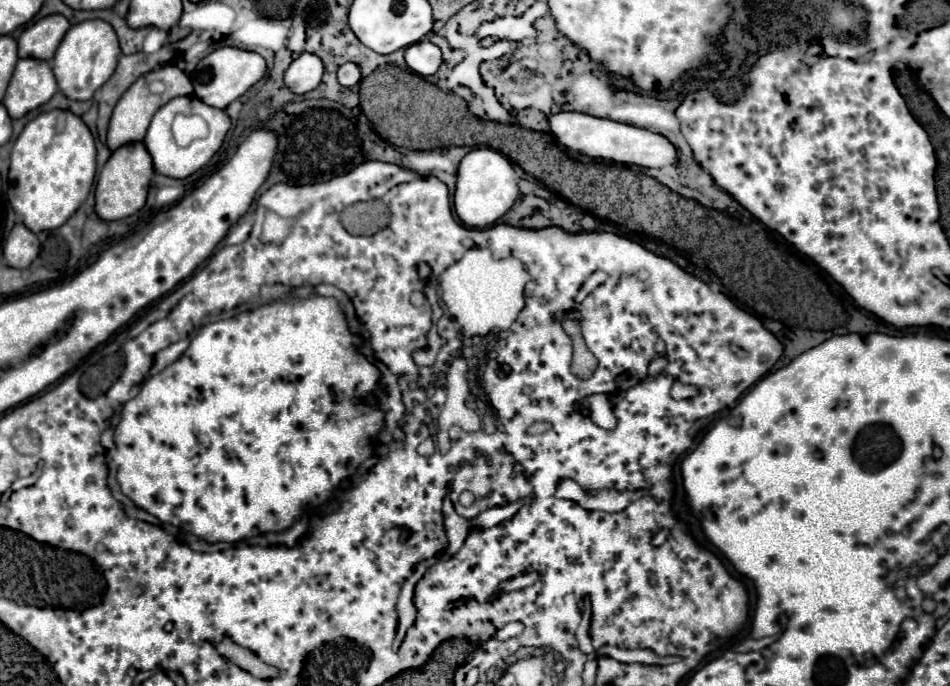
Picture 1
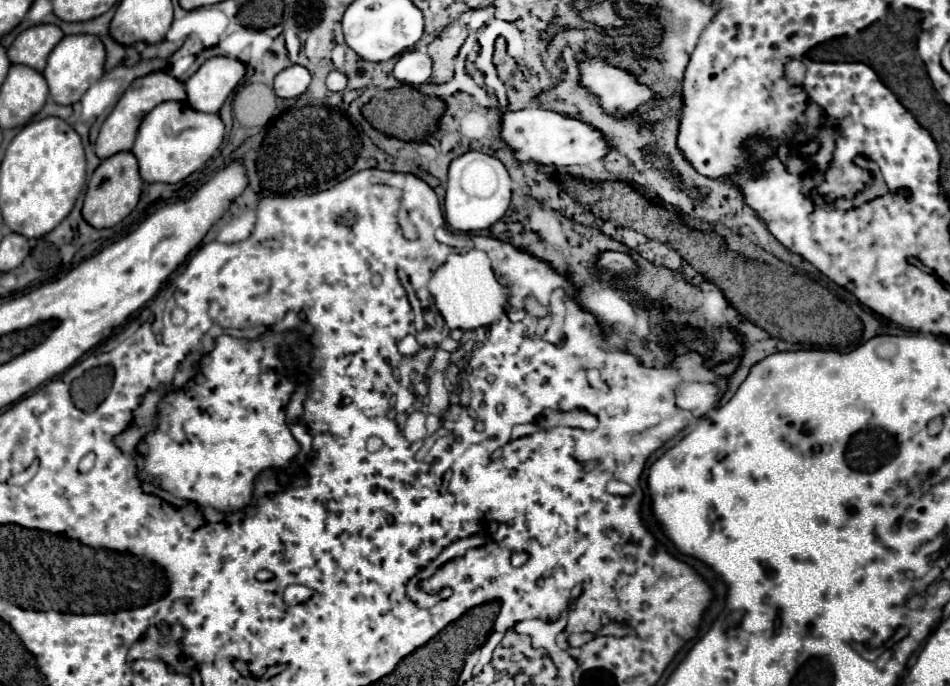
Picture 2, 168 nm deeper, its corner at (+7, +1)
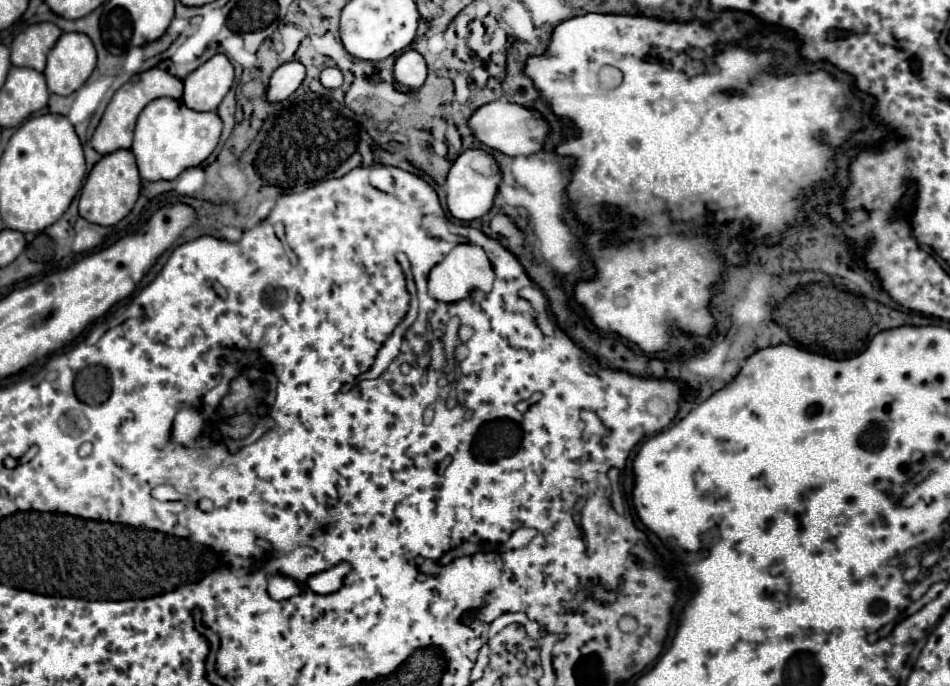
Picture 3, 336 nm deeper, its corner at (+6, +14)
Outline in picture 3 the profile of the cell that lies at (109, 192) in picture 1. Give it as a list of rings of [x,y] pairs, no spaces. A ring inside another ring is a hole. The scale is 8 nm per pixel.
[[[131,150],[111,152],[103,156],[89,172],[87,182],[81,190],[81,198],[79,198],[79,214],[87,222],[93,222],[99,226],[113,226],[121,222],[133,210],[139,190],[141,190],[141,178],[139,178],[139,170]]]

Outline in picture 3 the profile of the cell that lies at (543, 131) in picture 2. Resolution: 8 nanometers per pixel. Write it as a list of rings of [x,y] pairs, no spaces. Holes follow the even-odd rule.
[[[495,100],[495,102],[489,102],[489,104],[477,108],[469,116],[467,124],[469,124],[469,130],[473,132],[473,136],[481,144],[485,144],[497,152],[503,152],[507,156],[529,156],[529,154],[541,150],[547,140],[547,134],[549,134],[549,126],[541,118],[541,114],[531,112],[519,104],[511,104],[507,100]]]

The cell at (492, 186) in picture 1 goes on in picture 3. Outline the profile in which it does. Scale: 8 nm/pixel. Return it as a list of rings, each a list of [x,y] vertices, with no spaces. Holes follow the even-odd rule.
[[[467,150],[463,152],[449,170],[447,176],[447,208],[455,220],[471,222],[487,214],[493,206],[497,186],[501,182],[501,170],[497,162],[483,150]]]

